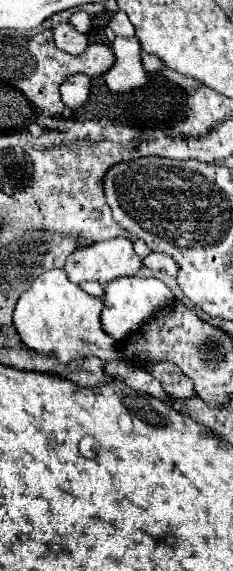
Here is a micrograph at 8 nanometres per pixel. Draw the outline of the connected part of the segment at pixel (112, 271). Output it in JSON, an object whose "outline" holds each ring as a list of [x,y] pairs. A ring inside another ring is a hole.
{"outline":[[[113,238],[113,240],[105,240],[105,242],[97,242],[97,244],[91,244],[91,246],[77,248],[67,258],[65,272],[67,272],[67,276],[73,284],[93,280],[93,282],[99,282],[99,284],[105,286],[111,280],[117,280],[117,278],[123,278],[123,276],[135,276],[141,266],[143,266],[143,262],[135,254],[133,242],[129,238]]]}

